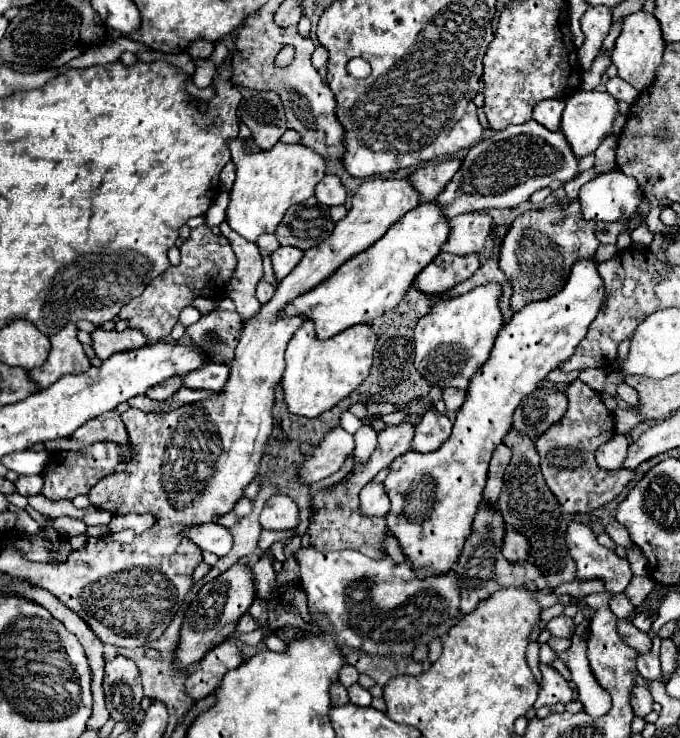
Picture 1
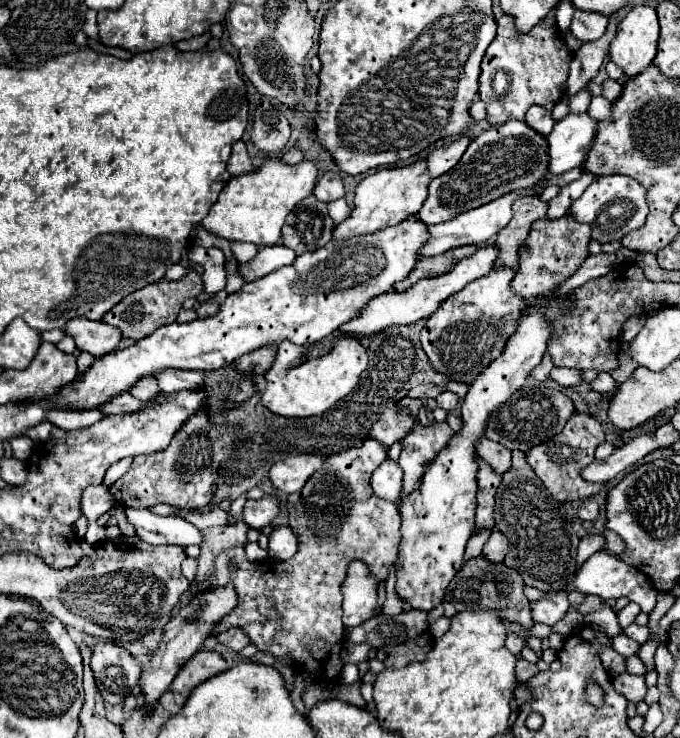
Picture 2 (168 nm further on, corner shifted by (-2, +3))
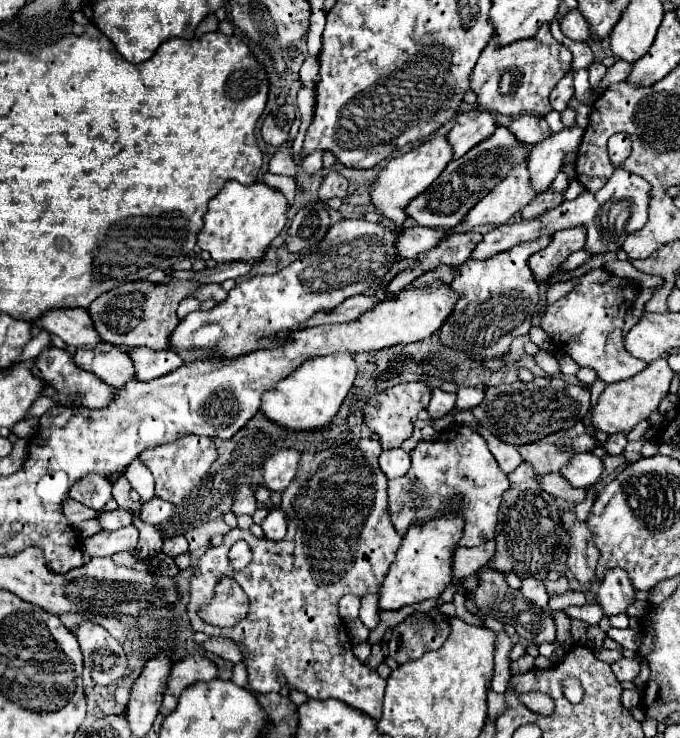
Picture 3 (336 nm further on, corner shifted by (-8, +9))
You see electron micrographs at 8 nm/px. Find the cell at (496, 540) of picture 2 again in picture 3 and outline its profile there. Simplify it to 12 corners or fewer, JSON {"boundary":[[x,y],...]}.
{"boundary":[[496,541],[456,547],[452,575],[474,577],[488,563]]}

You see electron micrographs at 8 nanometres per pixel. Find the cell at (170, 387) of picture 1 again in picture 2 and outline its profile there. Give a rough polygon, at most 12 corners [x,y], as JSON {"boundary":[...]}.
{"boundary":[[156,377],[144,381],[130,391],[130,395],[150,401],[160,393]]}

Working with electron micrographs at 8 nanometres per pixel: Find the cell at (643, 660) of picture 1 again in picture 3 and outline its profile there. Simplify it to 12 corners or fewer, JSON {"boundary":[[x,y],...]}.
{"boundary":[[610,629],[606,635],[620,647],[638,651],[642,635],[632,629]]}

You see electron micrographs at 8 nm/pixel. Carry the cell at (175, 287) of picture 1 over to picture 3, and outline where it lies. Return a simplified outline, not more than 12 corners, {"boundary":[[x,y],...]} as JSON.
{"boundary":[[136,281],[88,307],[100,339],[168,349],[198,283]]}

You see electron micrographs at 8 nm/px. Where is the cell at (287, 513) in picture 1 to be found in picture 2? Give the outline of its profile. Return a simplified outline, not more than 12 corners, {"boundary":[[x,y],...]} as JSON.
{"boundary":[[272,495],[246,501],[242,519],[264,529],[280,515],[280,501]]}

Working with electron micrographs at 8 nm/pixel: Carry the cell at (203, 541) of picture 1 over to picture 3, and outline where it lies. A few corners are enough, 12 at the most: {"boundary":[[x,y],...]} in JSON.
{"boundary":[[124,509],[100,511],[102,529],[114,531],[132,523],[132,513]]}

